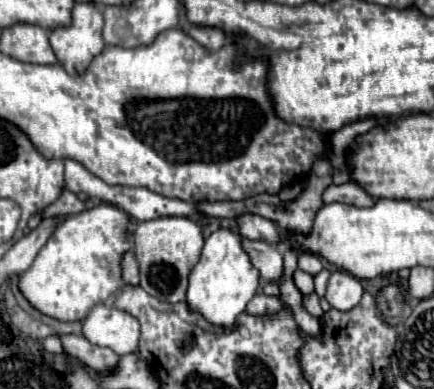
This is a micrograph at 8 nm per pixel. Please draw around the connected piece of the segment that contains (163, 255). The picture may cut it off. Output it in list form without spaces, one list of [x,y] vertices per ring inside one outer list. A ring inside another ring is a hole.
[[[159,217],[153,221],[141,221],[133,233],[133,251],[139,261],[141,287],[159,301],[185,301],[187,277],[193,265],[199,261],[201,249],[203,233],[197,223],[187,217]]]

